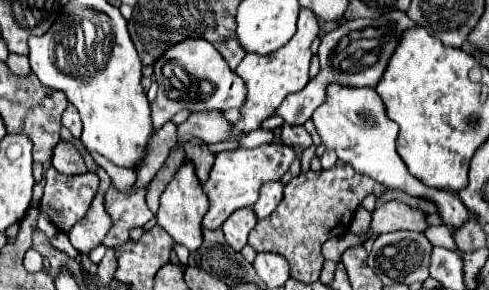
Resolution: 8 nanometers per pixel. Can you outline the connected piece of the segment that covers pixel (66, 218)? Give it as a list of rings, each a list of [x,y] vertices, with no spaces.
[[[53,167],[45,173],[45,187],[41,197],[41,209],[49,215],[53,225],[67,233],[91,207],[99,189],[99,177],[95,173],[83,175],[59,175]]]

